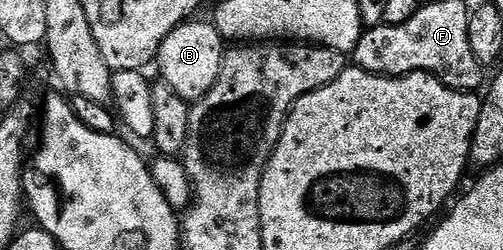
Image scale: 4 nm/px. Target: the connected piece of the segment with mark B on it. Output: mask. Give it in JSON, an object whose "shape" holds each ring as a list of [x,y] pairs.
{"shape":[[[189,20],[170,32],[170,36],[166,36],[166,40],[160,45],[158,55],[159,77],[162,82],[189,104],[195,104],[206,97],[220,80],[226,53],[226,40],[218,33],[215,25],[211,21],[196,21]]]}

